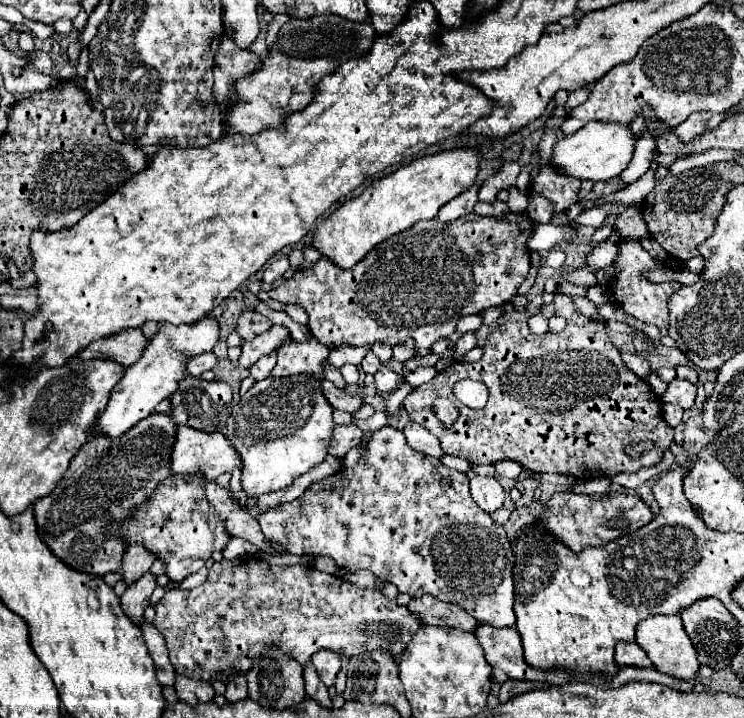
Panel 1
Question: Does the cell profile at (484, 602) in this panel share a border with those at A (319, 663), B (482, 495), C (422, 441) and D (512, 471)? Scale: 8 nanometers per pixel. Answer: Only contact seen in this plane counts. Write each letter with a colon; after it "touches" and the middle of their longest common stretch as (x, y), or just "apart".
A: apart
B: touches (474, 500)
C: touches (418, 450)
D: apart

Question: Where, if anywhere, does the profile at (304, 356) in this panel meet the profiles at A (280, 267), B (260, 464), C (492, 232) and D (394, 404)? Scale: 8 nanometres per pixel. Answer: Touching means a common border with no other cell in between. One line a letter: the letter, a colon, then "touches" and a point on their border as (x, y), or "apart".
A: apart
B: touches (296, 374)
C: touches (320, 342)
D: apart

